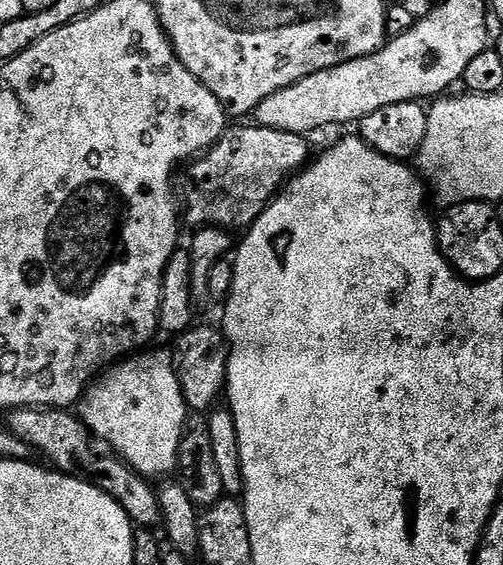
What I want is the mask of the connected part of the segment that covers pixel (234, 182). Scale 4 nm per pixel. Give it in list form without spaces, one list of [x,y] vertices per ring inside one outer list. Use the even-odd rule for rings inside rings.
[[[257,123],[235,125],[238,126],[227,128],[217,144],[185,170],[187,173],[182,185],[180,181],[184,217],[194,227],[245,230],[311,160],[310,145],[306,142],[309,140],[301,133],[269,129]]]

